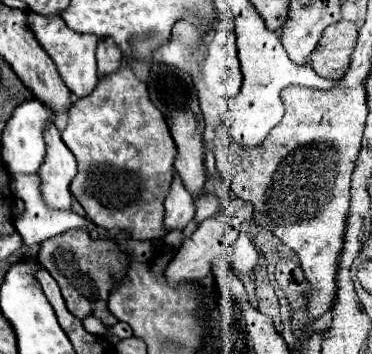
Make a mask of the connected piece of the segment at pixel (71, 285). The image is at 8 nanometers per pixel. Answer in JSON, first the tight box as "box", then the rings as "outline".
{"box":[36,229,126,327],"outline":[[[68,229],[56,237],[42,241],[36,259],[60,285],[66,307],[74,317],[84,319],[88,315],[94,315],[106,327],[118,323],[118,319],[106,307],[116,277],[120,281],[124,277],[122,273],[126,273],[126,257],[118,251],[114,241],[100,237],[92,239],[84,229]]]}

